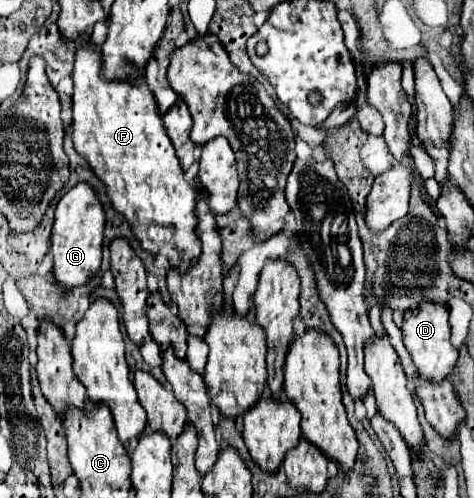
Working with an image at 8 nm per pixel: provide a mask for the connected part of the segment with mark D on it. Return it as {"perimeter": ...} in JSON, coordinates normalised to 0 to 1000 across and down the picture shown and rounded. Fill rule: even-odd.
{"perimeter":[[[903,608],[886,612],[882,620],[857,624],[852,629],[852,653],[848,653],[848,673],[852,673],[852,693],[869,713],[873,733],[882,737],[882,749],[899,757],[911,769],[928,769],[962,737],[966,721],[966,701],[949,689],[949,649],[945,649],[945,620],[928,608]]]}

